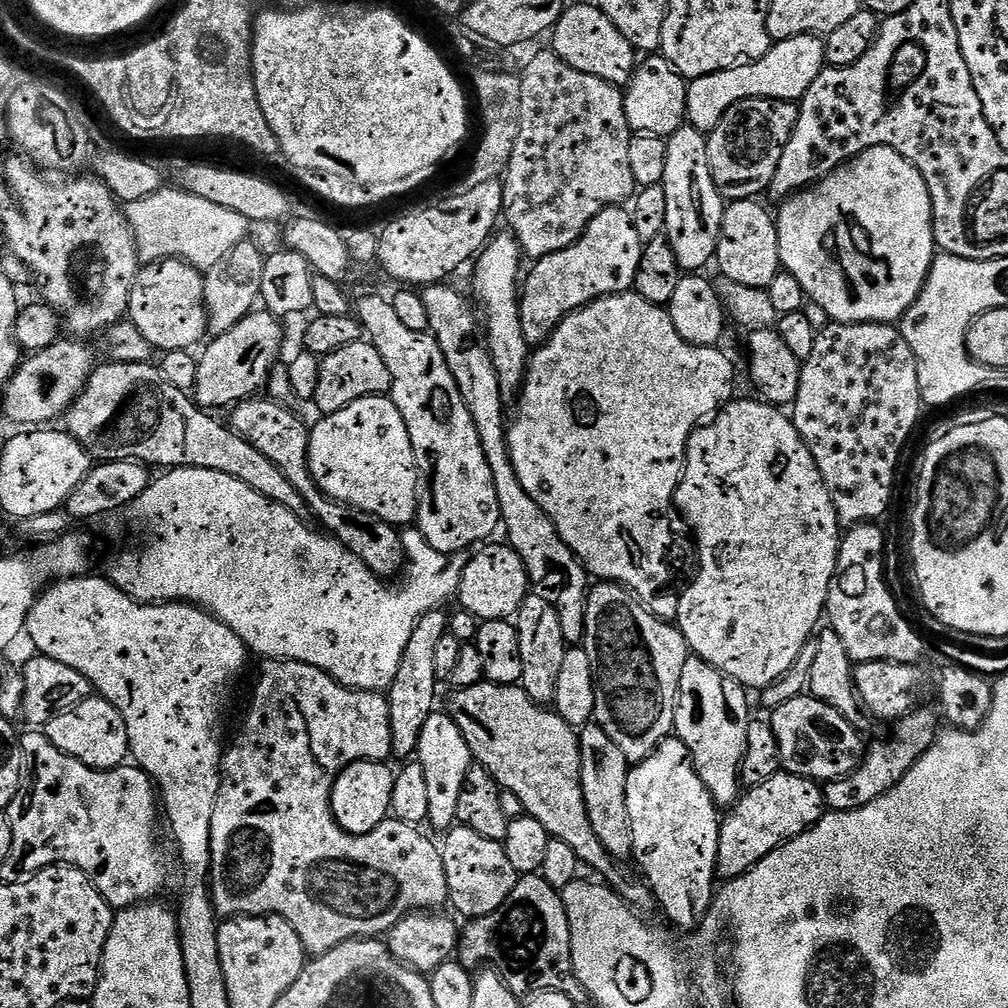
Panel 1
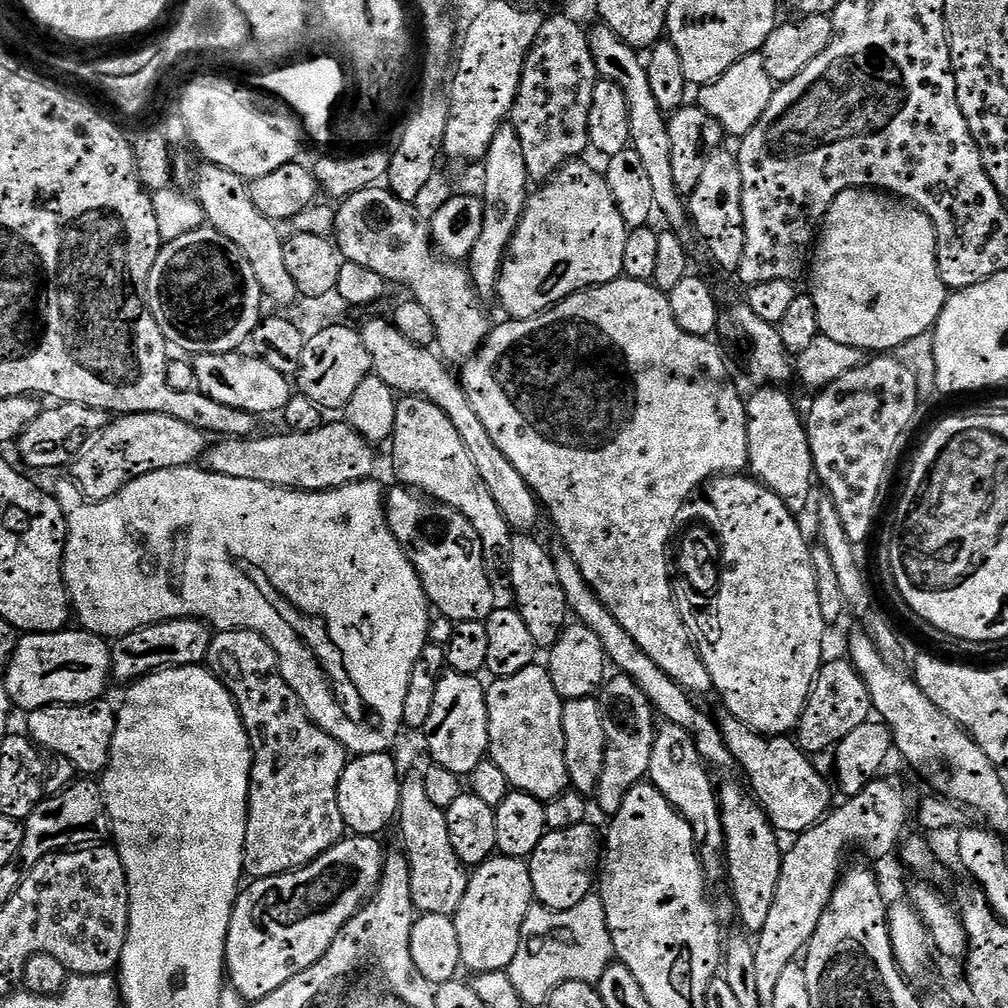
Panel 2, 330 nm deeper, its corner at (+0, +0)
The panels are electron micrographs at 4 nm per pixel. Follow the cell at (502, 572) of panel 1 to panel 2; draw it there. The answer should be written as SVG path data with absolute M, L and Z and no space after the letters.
M396 486L386 496L388 525L414 566L431 607L453 622L487 621L498 606L494 582L486 574L478 530L458 510L439 504L407 486Z

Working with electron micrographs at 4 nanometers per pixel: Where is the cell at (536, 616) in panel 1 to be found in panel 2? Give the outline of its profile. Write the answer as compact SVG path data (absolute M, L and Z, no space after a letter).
M532 534L513 535L506 580L512 583L512 596L516 599L514 607L522 614L522 622L526 622L530 629L530 638L534 638L537 649L550 650L564 633L570 613L562 582L558 582L558 570L554 570L549 545L534 537Z

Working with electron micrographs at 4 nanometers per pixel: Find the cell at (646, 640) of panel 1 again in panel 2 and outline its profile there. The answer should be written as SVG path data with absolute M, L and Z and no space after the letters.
M623 674L605 679L598 692L602 710L602 730L606 730L606 750L602 778L594 793L596 804L608 818L622 810L622 798L635 784L641 783L650 770L650 750L654 750L654 738L658 720L644 691Z

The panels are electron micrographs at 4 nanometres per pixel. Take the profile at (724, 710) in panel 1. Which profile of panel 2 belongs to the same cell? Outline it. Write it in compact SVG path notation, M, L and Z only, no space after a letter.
M743 783L728 784L719 789L720 814L722 830L724 831L724 855L726 857L726 880L732 883L732 900L736 903L736 912L749 933L759 934L762 926L766 926L766 917L770 915L770 905L774 903L774 890L778 890L778 874L780 873L780 858L782 855L781 837L768 820L760 803Z

